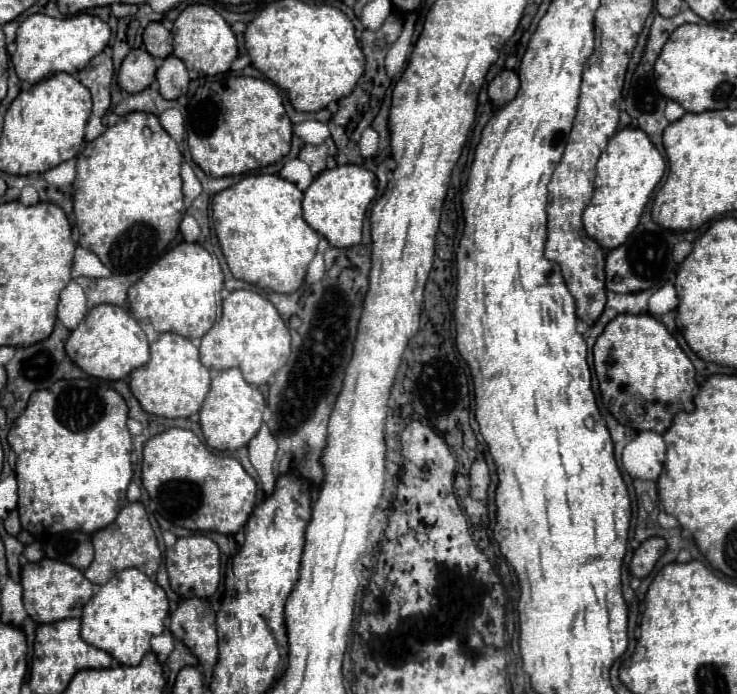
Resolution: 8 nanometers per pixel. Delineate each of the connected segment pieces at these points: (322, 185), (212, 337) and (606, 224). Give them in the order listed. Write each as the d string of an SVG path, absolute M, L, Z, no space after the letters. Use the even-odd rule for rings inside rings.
M337 165L335 169L325 169L319 177L311 183L303 197L303 215L305 221L323 235L333 247L353 247L361 243L363 233L363 219L367 207L377 195L377 177L373 171L359 167L359 165Z
M241 289L233 291L223 301L223 315L201 339L199 351L203 365L209 369L221 371L237 367L247 383L259 387L287 363L291 353L291 335L269 299L255 291Z
M629 127L617 131L597 161L595 193L589 207L583 211L585 233L603 249L615 249L623 245L623 241L627 241L627 237L635 231L635 225L639 225L641 213L663 173L665 161L649 141L647 133Z

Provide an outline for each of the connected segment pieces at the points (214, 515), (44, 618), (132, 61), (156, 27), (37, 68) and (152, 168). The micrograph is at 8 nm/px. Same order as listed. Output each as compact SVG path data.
M169 429L151 437L143 447L143 487L163 517L191 531L219 531L233 535L247 523L257 497L257 485L241 463L214 452L193 431Z
M43 559L39 563L27 563L21 573L23 603L35 623L55 623L69 617L81 617L83 605L93 597L95 585L69 563Z
M139 47L123 59L117 73L117 83L127 93L139 93L151 85L155 79L155 71L155 59L143 47Z
M149 23L143 31L143 45L155 59L165 59L173 53L173 35L161 23Z
M35 13L29 15L17 29L17 51L13 53L11 61L17 77L29 83L37 83L61 71L77 73L105 49L109 35L109 25L95 15L81 13L75 17L59 19Z
M129 113L95 141L87 143L77 157L73 183L73 214L81 233L79 245L93 251L113 273L147 271L175 239L185 215L180 175L182 159L175 139L169 137L151 113Z

